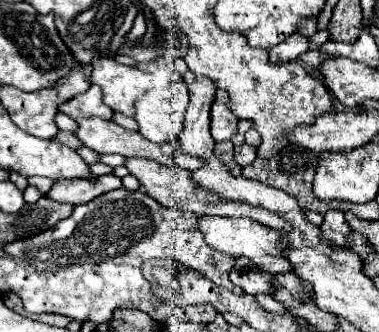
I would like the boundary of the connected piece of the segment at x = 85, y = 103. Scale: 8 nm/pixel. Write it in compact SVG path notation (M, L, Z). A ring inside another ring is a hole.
M91 86L87 92L73 96L71 100L63 102L59 106L63 114L69 114L73 120L77 118L87 118L87 116L99 116L105 120L111 120L113 110L103 104L103 92L99 86Z

